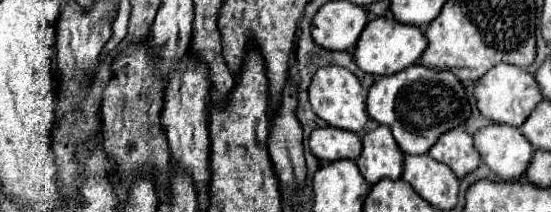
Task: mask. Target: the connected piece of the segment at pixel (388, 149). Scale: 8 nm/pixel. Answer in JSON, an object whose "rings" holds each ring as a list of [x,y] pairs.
{"rings":[[[380,125],[376,129],[370,129],[362,137],[362,143],[364,149],[356,165],[370,185],[378,183],[382,177],[390,177],[390,179],[402,177],[404,153],[398,149],[390,133],[390,127]]]}

